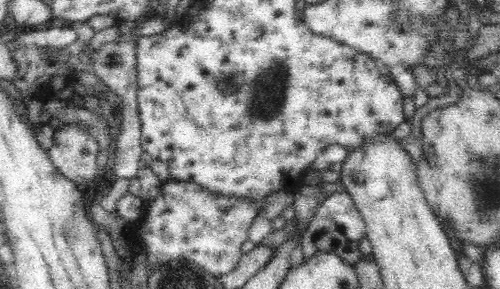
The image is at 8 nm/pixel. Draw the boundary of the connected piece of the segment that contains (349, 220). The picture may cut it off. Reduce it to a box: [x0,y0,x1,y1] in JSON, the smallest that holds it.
[301,192,366,266]

